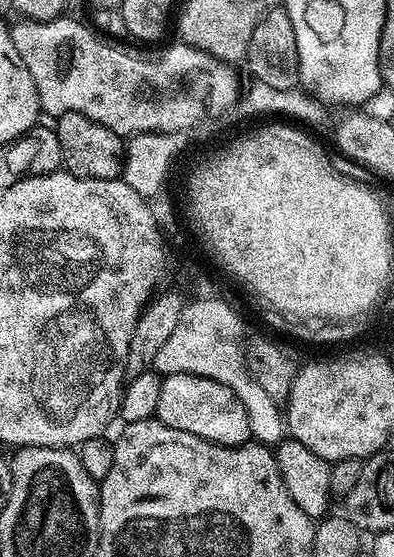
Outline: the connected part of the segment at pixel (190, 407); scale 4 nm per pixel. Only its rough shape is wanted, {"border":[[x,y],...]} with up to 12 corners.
{"border":[[162,376],[156,418],[213,444],[252,440],[231,388]]}

